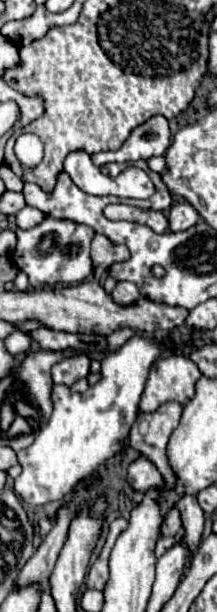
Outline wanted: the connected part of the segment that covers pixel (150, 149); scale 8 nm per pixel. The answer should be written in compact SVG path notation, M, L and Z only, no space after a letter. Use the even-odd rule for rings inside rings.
M156 115L146 123L138 125L118 151L96 153L92 155L92 161L96 165L106 165L106 163L128 163L138 159L150 159L164 155L166 147L170 147L168 121L162 115Z

